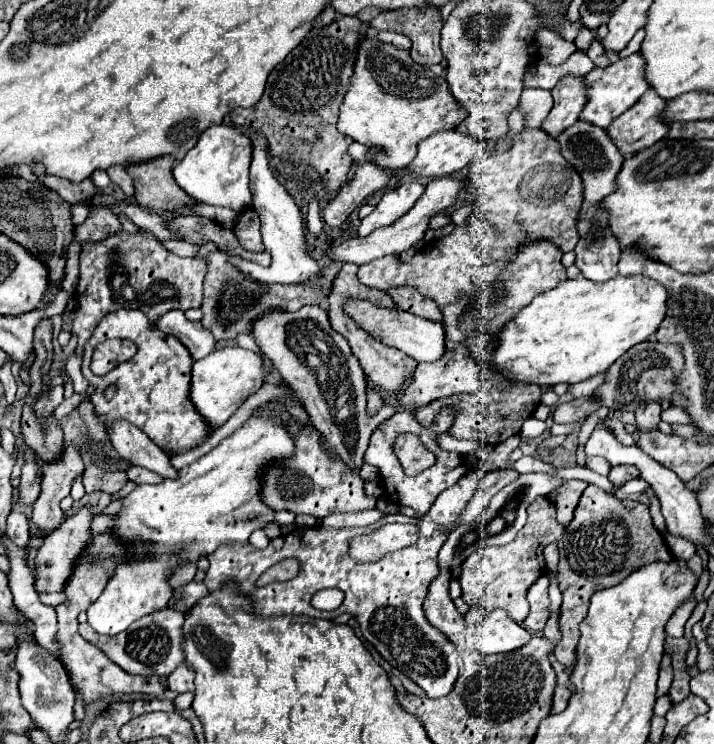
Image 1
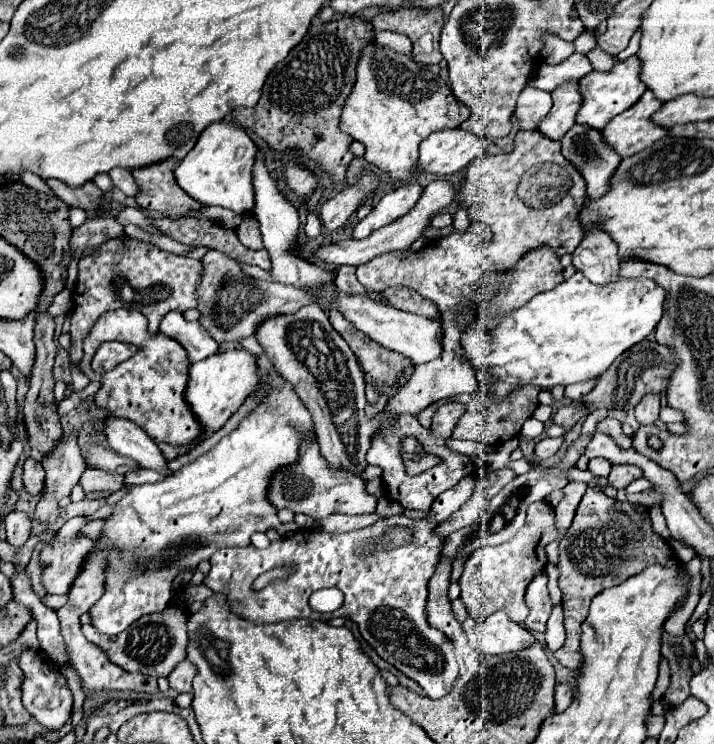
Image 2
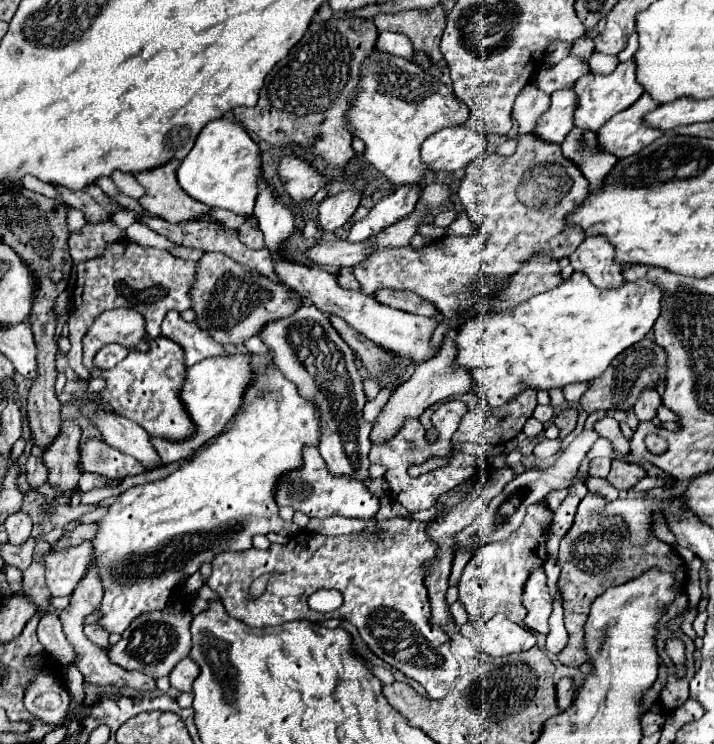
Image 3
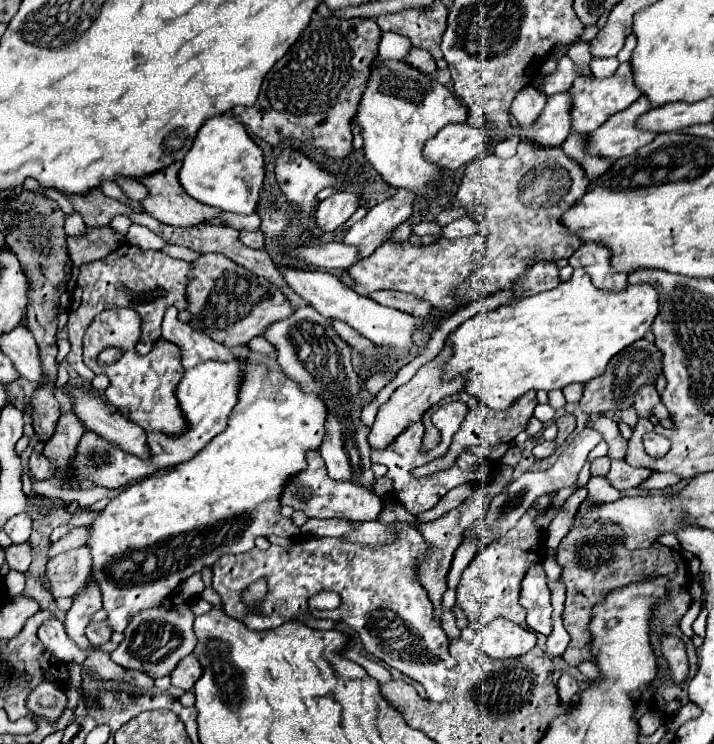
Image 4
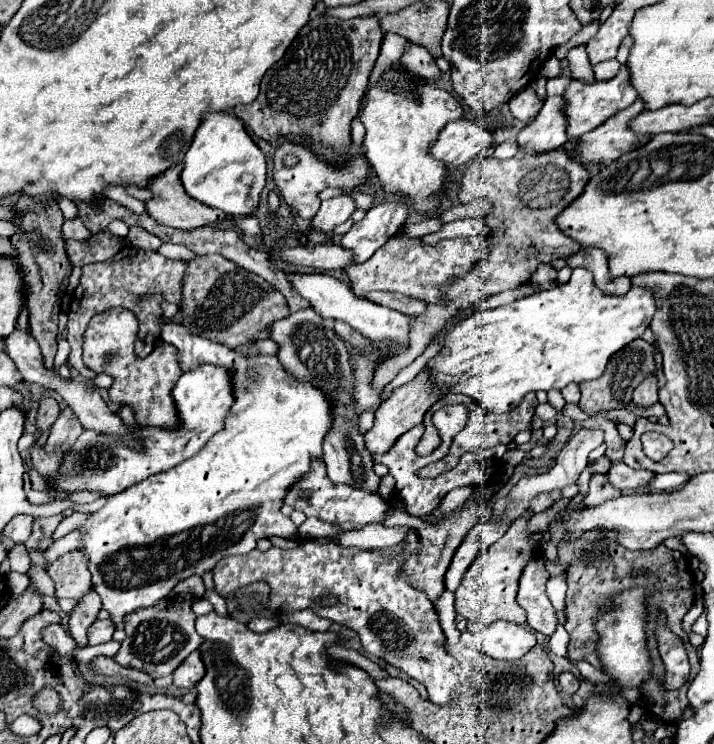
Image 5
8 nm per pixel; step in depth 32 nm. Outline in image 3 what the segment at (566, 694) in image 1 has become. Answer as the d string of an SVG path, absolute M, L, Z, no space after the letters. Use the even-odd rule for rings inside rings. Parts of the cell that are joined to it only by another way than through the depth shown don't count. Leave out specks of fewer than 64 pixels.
M562 678L562 680L556 684L556 702L558 702L560 712L564 712L564 710L572 704L574 692L576 692L576 684L574 684L570 678Z

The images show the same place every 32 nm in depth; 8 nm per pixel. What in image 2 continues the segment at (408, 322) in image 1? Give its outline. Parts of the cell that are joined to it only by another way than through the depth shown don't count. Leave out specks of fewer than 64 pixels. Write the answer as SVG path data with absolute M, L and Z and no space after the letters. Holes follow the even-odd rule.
M350 294L338 296L338 306L340 306L340 312L358 330L362 330L368 338L376 340L378 344L382 344L390 350L402 352L404 356L412 358L414 364L436 360L436 356L440 356L440 352L442 352L442 324L440 324L440 320L428 320L424 316L402 312L392 306L382 306L374 300L370 300L368 296L350 296Z

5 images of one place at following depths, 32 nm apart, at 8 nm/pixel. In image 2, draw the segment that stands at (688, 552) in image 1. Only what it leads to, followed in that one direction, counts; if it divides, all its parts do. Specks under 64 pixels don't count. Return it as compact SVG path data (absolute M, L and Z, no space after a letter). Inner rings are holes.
M670 538L670 540L668 540L668 544L670 544L670 548L674 550L676 558L678 558L678 560L682 560L684 564L686 564L686 562L690 562L690 560L694 558L694 554L696 554L692 546L688 546L688 544L680 542L680 540L674 540L674 538Z

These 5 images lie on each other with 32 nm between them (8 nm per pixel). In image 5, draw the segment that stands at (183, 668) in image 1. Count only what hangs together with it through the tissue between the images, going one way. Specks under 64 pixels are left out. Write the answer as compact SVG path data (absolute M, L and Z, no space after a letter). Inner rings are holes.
M192 652L176 670L174 670L174 686L178 688L194 688L196 680L200 680L204 676L204 664L200 660L198 652Z

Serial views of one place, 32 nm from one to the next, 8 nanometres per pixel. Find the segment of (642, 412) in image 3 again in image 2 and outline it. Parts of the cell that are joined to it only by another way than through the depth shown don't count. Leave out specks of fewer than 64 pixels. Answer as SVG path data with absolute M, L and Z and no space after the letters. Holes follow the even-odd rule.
M644 396L644 400L636 406L636 420L640 426L650 426L658 420L658 412L660 412L660 398Z

